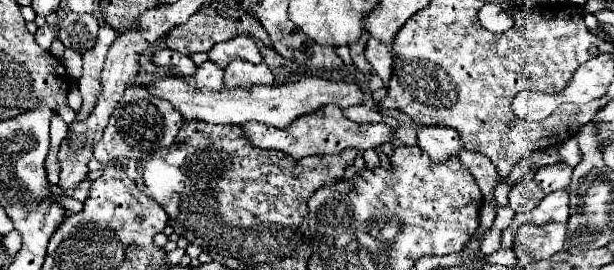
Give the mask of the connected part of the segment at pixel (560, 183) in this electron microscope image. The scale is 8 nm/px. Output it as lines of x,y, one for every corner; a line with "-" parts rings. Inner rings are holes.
566,163
540,167
538,173
534,175
536,183
540,185
540,189
544,193
554,193
560,189
566,189
570,185
570,177
572,177
572,167
568,167

